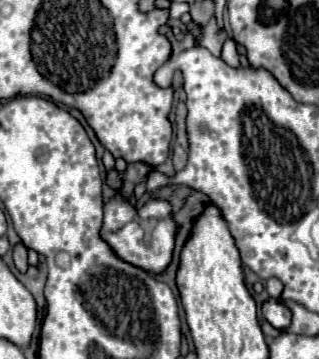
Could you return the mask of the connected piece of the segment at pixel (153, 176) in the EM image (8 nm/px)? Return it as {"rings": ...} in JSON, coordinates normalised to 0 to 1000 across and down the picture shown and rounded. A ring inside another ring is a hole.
{"rings":[[[473,471],[476,476],[470,476],[464,482],[464,493],[461,499],[448,501],[458,504],[458,529],[470,529],[470,526],[483,526],[489,521],[502,521],[505,515],[520,515],[524,513],[524,501],[530,507],[530,499],[524,499],[524,493],[517,487],[511,487],[508,482],[502,482],[498,476],[486,476],[480,471]],[[492,510],[505,510],[502,515],[489,515]]]}

